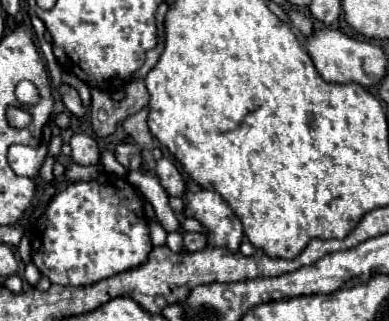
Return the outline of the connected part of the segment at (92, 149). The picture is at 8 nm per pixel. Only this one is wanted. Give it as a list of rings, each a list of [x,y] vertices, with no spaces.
[[[74,134],[70,140],[70,148],[72,148],[72,160],[80,166],[90,166],[100,162],[98,144],[94,138],[86,134]]]

